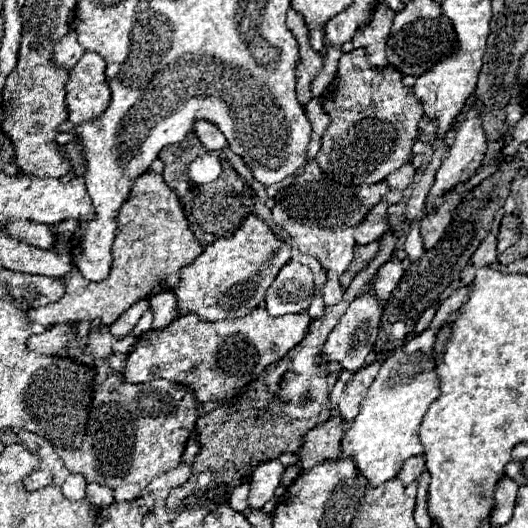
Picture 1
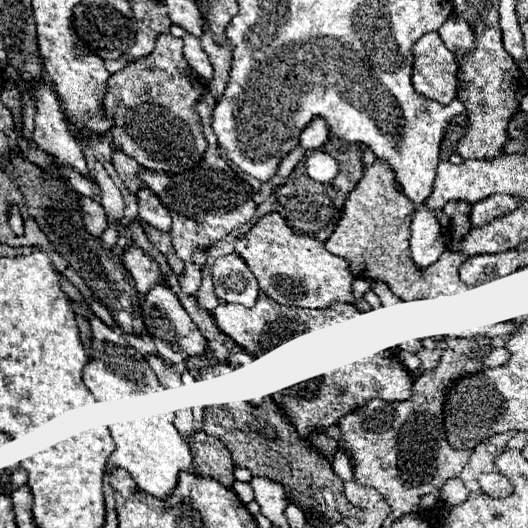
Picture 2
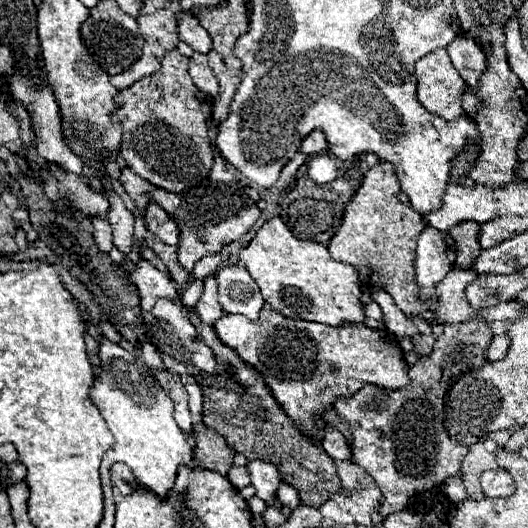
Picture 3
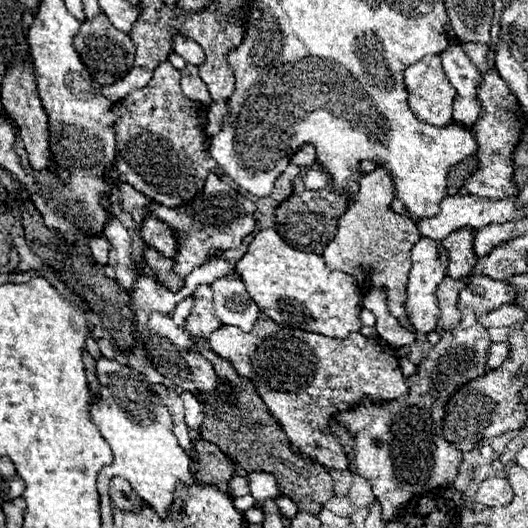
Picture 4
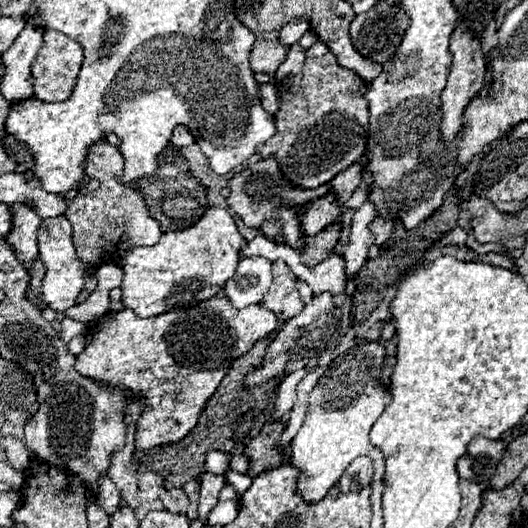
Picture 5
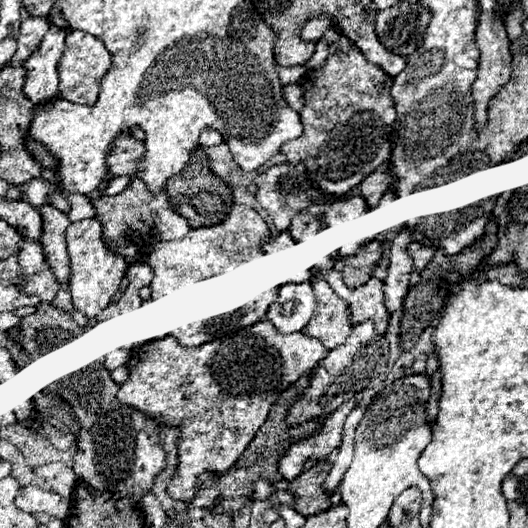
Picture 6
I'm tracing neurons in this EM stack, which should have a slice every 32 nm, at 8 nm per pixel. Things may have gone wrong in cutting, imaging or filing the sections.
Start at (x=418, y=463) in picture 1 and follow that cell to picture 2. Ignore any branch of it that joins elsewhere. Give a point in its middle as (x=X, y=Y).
(x=120, y=479)

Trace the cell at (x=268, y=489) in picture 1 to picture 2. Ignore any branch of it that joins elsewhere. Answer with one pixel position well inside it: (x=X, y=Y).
(x=270, y=496)

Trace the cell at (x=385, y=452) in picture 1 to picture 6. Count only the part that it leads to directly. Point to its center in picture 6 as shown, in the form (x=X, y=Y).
(x=387, y=444)

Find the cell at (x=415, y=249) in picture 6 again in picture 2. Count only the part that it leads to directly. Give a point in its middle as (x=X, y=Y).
(x=92, y=213)

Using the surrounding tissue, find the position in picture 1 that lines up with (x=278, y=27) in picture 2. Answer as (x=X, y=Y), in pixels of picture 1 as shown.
(x=244, y=42)

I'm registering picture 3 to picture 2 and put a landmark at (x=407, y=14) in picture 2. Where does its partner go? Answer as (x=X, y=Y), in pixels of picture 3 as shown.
(x=413, y=31)

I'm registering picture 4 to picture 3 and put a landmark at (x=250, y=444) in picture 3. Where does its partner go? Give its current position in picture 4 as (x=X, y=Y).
(x=246, y=454)

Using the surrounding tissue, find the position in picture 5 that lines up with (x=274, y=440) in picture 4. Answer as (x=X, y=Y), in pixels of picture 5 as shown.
(x=209, y=417)

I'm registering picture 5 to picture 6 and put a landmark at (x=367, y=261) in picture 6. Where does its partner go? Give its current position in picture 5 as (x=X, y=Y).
(x=325, y=241)

